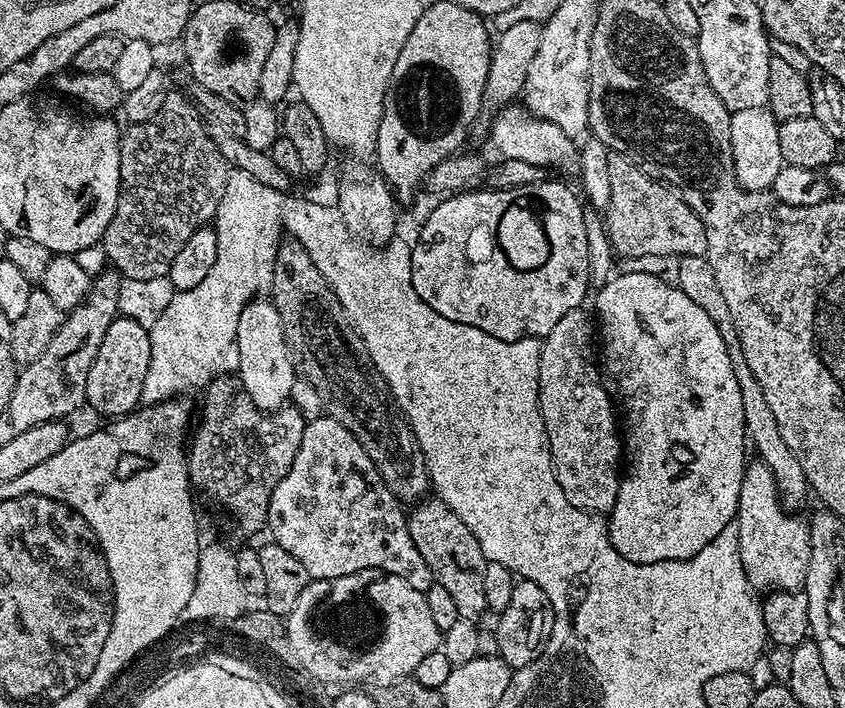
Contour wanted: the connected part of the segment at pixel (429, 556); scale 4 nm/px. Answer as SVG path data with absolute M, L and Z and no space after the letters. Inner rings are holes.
M428 498L417 503L408 516L408 529L418 546L422 558L426 558L426 566L430 566L435 583L446 586L458 605L458 614L466 620L476 620L488 612L486 590L482 587L482 574L488 561L482 554L482 546L478 546L478 538L470 534L470 526L450 510L443 500Z

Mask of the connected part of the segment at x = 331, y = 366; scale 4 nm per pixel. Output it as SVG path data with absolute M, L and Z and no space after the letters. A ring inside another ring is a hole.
M291 238L285 239L280 249L276 251L270 299L272 305L279 310L281 318L284 319L284 337L297 373L303 379L304 376L308 379L309 386L316 391L317 398L324 403L323 411L333 416L338 422L342 422L342 426L346 426L346 430L350 430L350 434L354 434L354 438L362 442L362 450L370 454L382 482L386 482L386 486L396 495L397 500L423 501L429 495L430 481L426 458L422 454L414 430L408 425L408 419L404 417L400 407L396 405L396 399L392 397L392 391L388 389L388 383L372 365L372 359L368 356L359 332L352 327L351 323L340 324L340 320L345 319L344 307L334 294L331 285L326 282L322 270L314 266L310 254L306 254L303 246Z

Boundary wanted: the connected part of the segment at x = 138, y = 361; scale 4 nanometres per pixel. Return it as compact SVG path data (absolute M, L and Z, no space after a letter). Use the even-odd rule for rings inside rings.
M117 316L114 322L110 322L110 330L106 330L106 338L102 338L102 346L98 346L98 354L86 378L84 399L87 407L107 418L119 418L137 411L142 386L146 382L146 366L150 366L148 329L130 318Z

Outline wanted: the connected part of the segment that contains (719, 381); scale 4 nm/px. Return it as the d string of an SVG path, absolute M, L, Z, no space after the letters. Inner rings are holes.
M624 272L613 275L596 293L595 319L598 321L598 336L602 341L602 376L622 413L622 424L628 427L628 436L623 437L622 444L626 449L626 471L620 477L618 498L614 502L610 515L607 517L608 537L626 558L635 564L653 564L663 560L689 560L702 550L726 526L736 518L736 507L744 481L744 444L746 448L746 433L744 430L744 415L742 414L742 390L738 390L738 378L734 378L734 366L730 366L730 354L726 354L726 342L722 342L722 334L718 334L718 326L710 322L710 314L700 309L698 305L675 283L667 284L648 272Z

